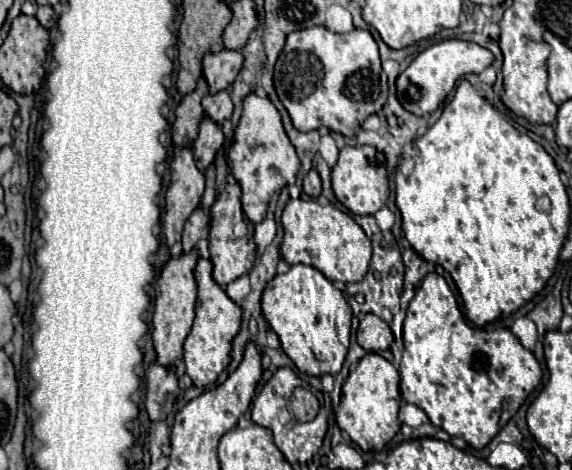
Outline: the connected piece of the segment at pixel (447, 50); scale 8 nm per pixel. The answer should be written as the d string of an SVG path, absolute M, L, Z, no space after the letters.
M445 40L439 44L429 46L427 50L423 50L405 72L399 74L397 78L397 98L403 104L405 110L417 114L417 116L425 116L431 114L433 110L437 110L437 106L445 100L445 96L453 90L455 82L465 76L465 74L479 74L483 72L487 66L491 66L493 62L493 54L475 44L475 42L463 42L463 40Z

